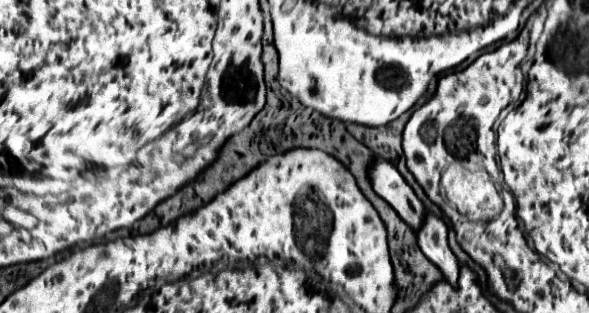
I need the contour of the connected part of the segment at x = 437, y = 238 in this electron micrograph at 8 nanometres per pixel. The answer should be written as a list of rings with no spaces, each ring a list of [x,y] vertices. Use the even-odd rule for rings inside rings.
[[[428,214],[424,220],[424,226],[418,230],[418,246],[424,252],[424,256],[440,268],[444,274],[444,280],[456,288],[458,284],[458,272],[460,262],[456,260],[454,252],[448,246],[448,228],[446,224],[436,218],[434,214]]]

